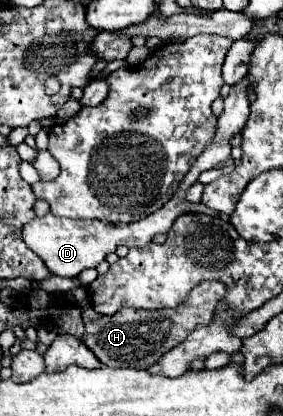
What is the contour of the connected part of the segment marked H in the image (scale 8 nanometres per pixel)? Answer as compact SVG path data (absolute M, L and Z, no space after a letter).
M204 281L190 291L190 297L184 305L176 309L156 309L156 311L140 311L140 309L122 309L118 315L98 315L92 307L82 311L84 335L82 341L86 347L100 359L106 367L132 367L144 369L160 359L166 351L182 343L186 335L202 323L208 323L214 315L214 309L220 299L226 297L226 285L220 281Z

